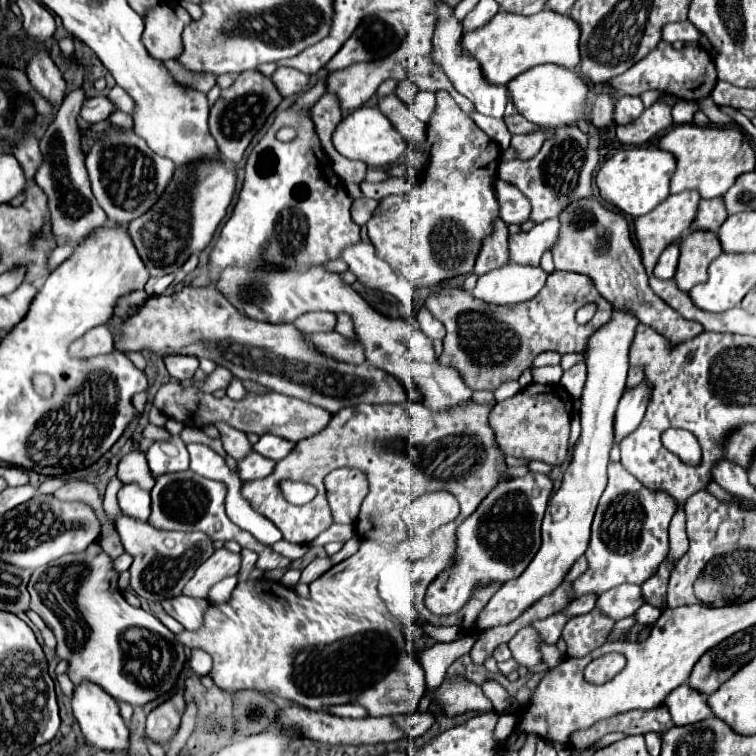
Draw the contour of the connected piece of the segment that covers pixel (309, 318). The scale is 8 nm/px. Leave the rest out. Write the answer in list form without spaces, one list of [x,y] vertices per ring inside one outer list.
[[[308,312],[300,316],[294,326],[298,330],[310,330],[310,332],[332,332],[336,326],[336,314],[330,312]]]

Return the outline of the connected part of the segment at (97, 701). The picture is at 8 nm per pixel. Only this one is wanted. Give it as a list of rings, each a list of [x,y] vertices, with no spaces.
[[[88,680],[80,682],[72,694],[72,710],[74,710],[74,716],[80,724],[80,728],[82,728],[84,740],[88,744],[92,744],[100,750],[128,748],[128,726],[126,726],[124,718],[120,716],[118,702],[106,690],[100,690],[98,684],[88,682]]]

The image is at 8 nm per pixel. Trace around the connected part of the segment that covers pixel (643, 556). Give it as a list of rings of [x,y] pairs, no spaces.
[[[608,462],[608,486],[600,498],[586,550],[588,570],[572,584],[576,596],[588,592],[602,594],[618,584],[642,584],[652,578],[668,554],[668,524],[668,494],[650,494],[620,462]]]

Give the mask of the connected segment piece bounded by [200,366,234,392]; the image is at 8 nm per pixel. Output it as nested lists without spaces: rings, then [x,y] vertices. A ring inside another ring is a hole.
[[[218,366],[218,368],[208,376],[208,380],[200,386],[200,390],[202,390],[202,392],[214,392],[214,390],[218,390],[218,388],[226,388],[232,380],[234,380],[234,376],[230,374],[230,370]]]

